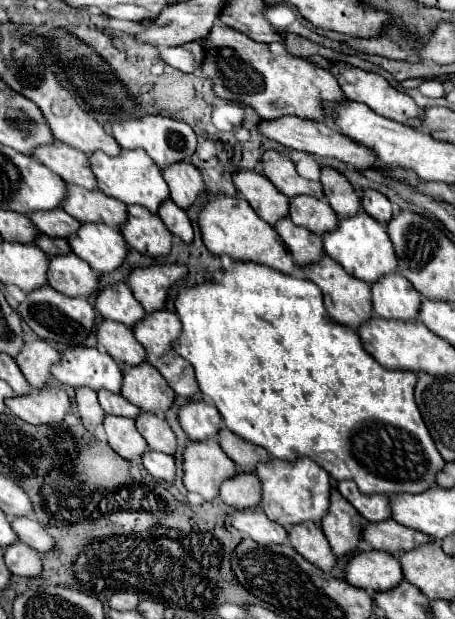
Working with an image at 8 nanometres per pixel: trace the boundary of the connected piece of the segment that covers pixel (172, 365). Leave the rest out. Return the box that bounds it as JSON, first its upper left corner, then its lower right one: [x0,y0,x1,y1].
[132,310,200,400]

